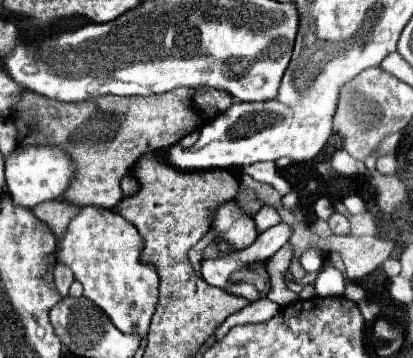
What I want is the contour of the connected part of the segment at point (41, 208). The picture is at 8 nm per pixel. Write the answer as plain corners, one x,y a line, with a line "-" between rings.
48,201
44,205
38,205
34,209
36,217
40,221
44,221
56,239
62,239
66,229
68,229
68,223
82,211
80,205
74,205
74,203
66,203
66,201

